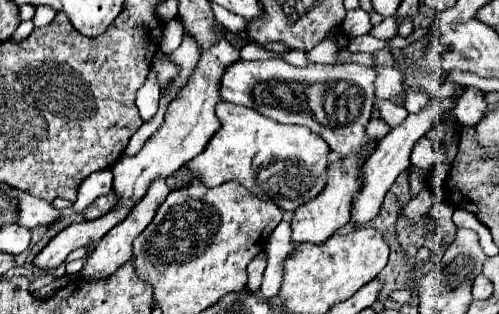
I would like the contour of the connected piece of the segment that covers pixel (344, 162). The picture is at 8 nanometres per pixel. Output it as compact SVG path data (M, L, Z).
M347 155L339 163L329 165L325 191L317 199L297 207L297 211L293 215L293 221L291 221L291 231L293 231L291 233L291 243L293 243L293 249L301 247L303 243L321 245L337 229L341 229L343 225L349 223L349 207L353 203L353 195L359 191L359 177L361 177L359 173L361 173L361 167L357 165L357 157L355 155Z

